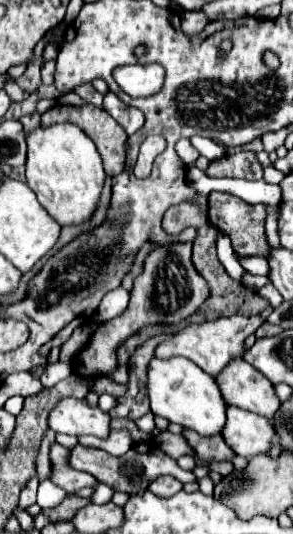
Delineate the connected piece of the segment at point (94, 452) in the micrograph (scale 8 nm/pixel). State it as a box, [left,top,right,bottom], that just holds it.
[67,440,196,494]

